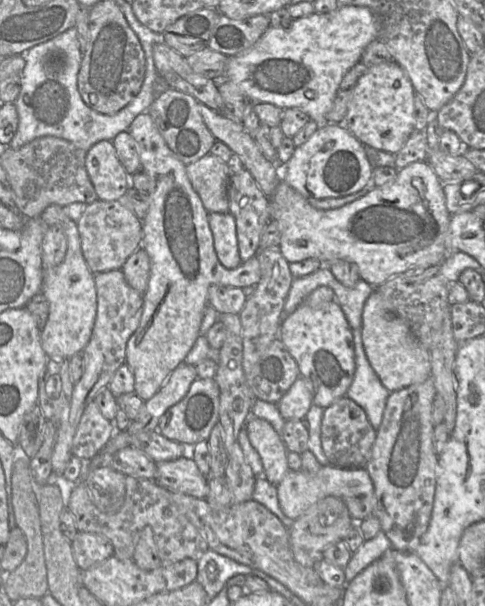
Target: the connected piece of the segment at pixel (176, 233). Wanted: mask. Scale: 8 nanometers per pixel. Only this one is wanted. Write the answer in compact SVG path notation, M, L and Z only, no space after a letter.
M139 114L126 132L137 142L141 167L149 178L148 212L142 220L141 248L150 258L150 276L143 294L139 326L127 342L125 362L135 377L134 393L145 402L184 362L199 337L204 311L209 304L209 287L256 285L261 271L256 257L235 269L227 269L220 263L209 227L209 213L189 181L186 165L169 149L150 114Z

